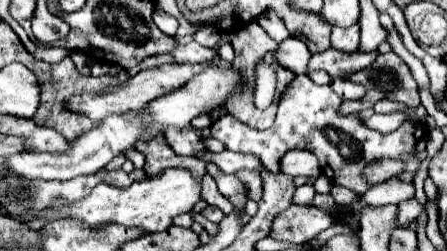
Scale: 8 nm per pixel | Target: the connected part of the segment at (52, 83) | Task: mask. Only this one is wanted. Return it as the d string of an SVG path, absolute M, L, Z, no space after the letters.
M66 55L60 63L54 63L54 65L44 63L44 61L38 61L36 79L40 87L40 104L38 111L36 111L36 115L32 117L34 123L38 123L38 125L42 125L42 127L52 127L52 129L56 129L56 131L58 131L62 137L66 137L68 141L76 139L80 133L90 131L90 129L94 127L94 123L92 123L88 117L76 115L76 113L72 113L72 111L68 111L68 109L62 107L62 101L64 101L66 97L74 95L74 93L98 91L98 79L80 75L80 73L76 71L76 67L74 67L70 55Z

